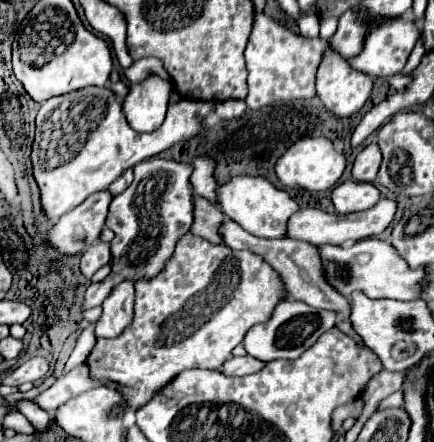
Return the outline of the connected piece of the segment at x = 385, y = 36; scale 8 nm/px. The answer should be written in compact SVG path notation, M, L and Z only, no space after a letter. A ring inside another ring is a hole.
M402 17L402 19L382 19L378 23L372 21L372 27L364 39L364 47L360 55L356 55L354 59L348 59L348 63L366 75L390 77L404 69L408 55L412 53L416 41L418 41L418 27L414 25L412 19Z

